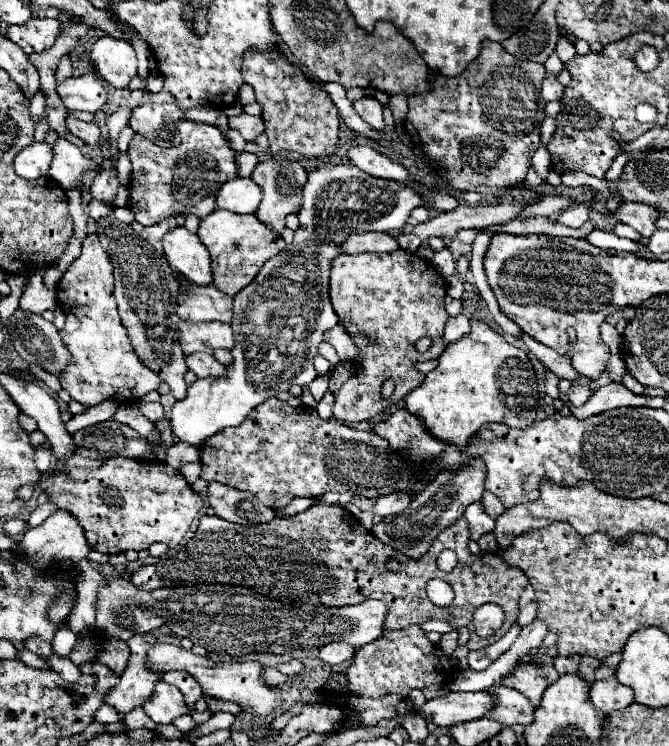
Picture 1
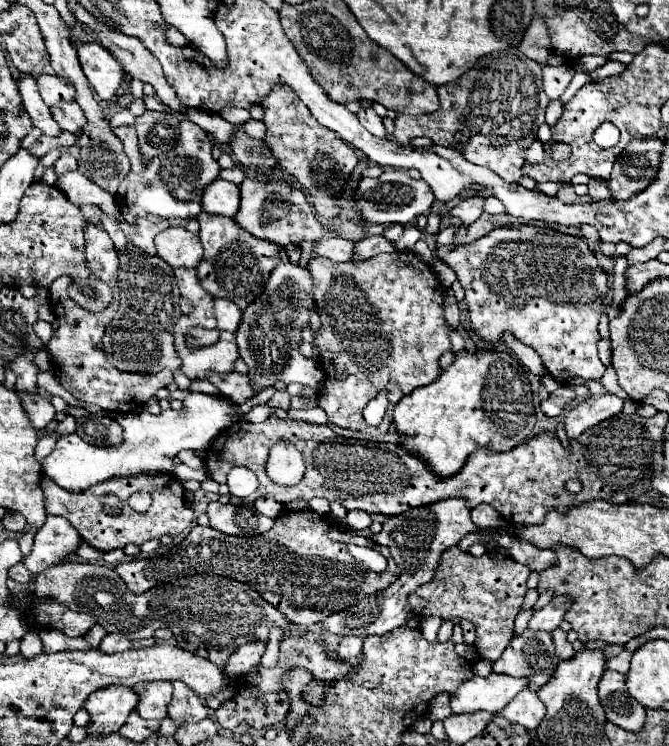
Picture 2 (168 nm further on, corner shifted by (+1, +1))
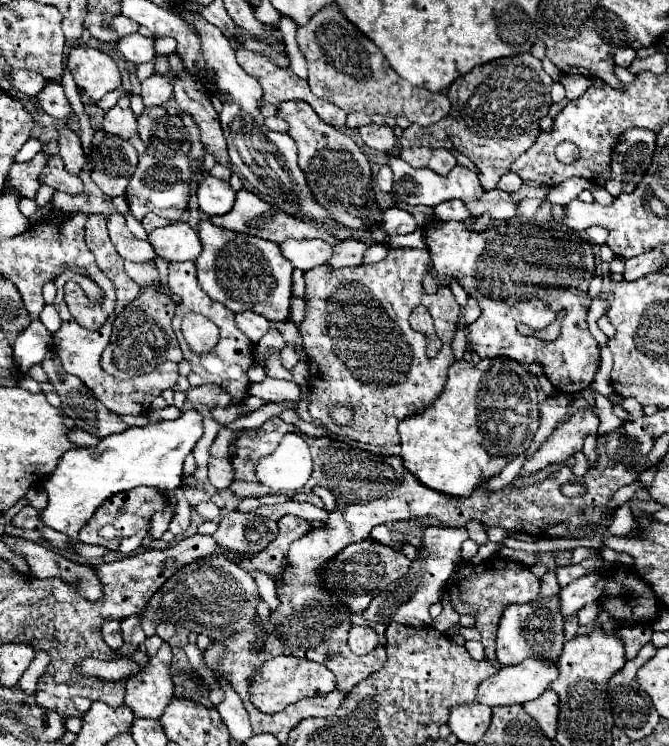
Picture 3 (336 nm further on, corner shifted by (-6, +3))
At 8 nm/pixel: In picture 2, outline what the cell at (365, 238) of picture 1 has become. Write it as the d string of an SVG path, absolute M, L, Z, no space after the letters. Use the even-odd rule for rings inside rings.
M324 238L314 244L314 258L328 258L332 262L348 262L352 258L354 242L342 238Z

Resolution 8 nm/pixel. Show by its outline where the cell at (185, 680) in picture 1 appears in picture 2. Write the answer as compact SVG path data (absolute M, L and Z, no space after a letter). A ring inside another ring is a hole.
M172 682L172 684L174 684L174 694L168 706L168 718L172 718L176 728L188 722L200 722L208 718L208 708L190 688L186 688L182 682Z

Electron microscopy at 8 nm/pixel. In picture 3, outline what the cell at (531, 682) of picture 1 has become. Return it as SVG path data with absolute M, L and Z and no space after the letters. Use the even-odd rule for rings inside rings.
M539 596L533 600L533 604L511 604L505 608L499 632L497 632L497 660L501 666L513 666L521 664L523 660L535 656L541 662L557 662L565 636L563 636L563 616L557 612L557 596L555 598L543 598Z

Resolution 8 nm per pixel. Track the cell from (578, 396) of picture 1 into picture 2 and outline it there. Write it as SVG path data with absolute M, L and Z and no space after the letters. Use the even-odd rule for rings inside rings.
M562 386L562 388L558 388L556 392L552 392L550 398L546 398L546 400L540 404L540 408L542 408L542 412L544 412L546 416L556 418L556 416L562 414L564 406L566 406L568 402L572 402L572 400L574 400L574 390L572 390L570 386Z

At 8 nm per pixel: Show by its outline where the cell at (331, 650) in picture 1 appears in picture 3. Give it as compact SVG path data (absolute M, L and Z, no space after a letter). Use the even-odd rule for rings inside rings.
M353 626L349 630L349 648L353 654L367 654L375 650L377 634L369 626Z

